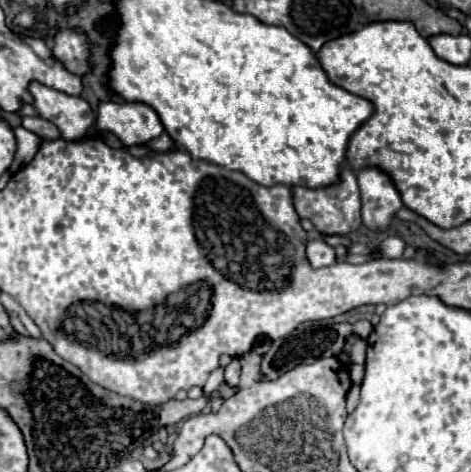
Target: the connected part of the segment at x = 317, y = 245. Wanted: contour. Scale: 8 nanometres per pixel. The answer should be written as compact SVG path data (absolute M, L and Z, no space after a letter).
M321 239L307 241L305 253L307 253L307 261L309 261L309 265L313 269L319 269L319 267L325 267L325 265L333 265L335 263L335 251L333 251L333 247L329 247Z

